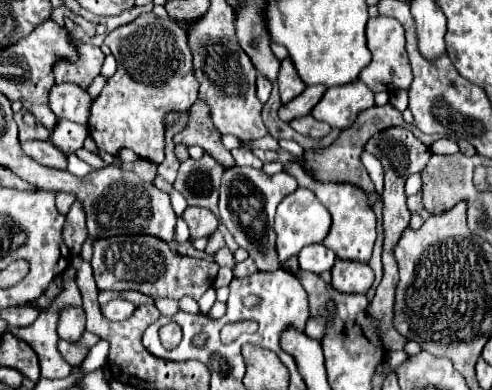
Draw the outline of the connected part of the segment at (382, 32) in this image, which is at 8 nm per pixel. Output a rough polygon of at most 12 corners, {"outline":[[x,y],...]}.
{"outline":[[390,17],[366,25],[372,61],[360,81],[374,93],[408,89],[404,27]]}

